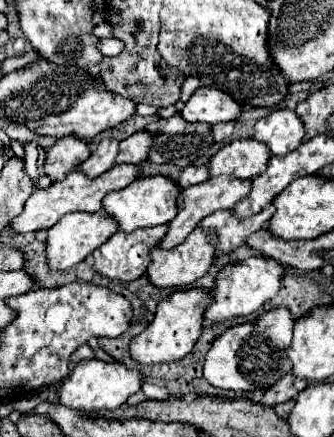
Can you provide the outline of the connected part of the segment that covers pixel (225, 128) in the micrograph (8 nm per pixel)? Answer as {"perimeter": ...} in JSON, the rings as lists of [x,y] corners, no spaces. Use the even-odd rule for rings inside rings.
{"perimeter":[[[235,121],[217,123],[217,125],[213,127],[213,137],[215,137],[215,141],[223,141],[223,139],[227,139],[227,137],[233,133],[233,129],[235,129]]]}

